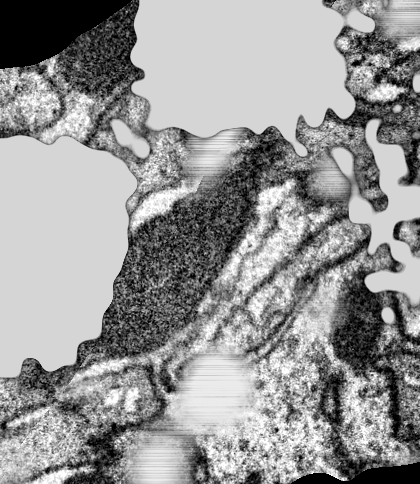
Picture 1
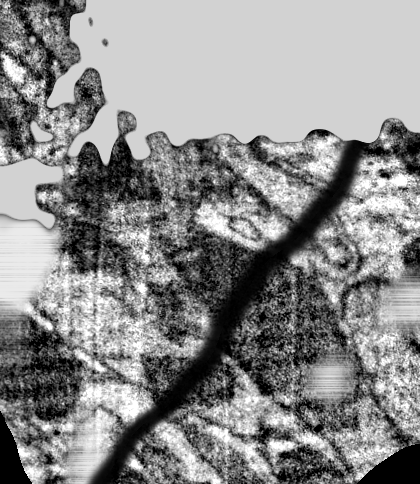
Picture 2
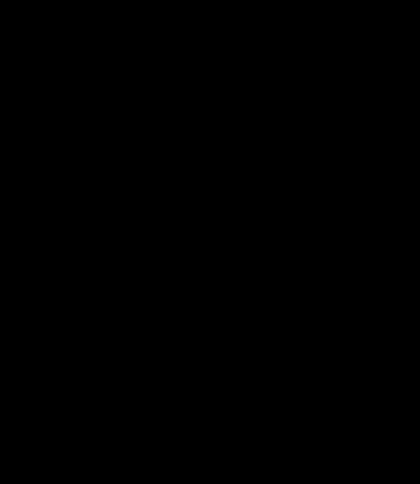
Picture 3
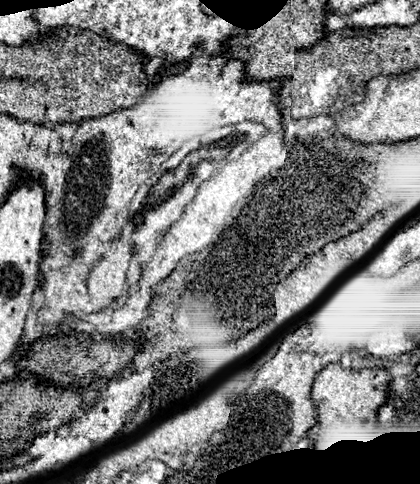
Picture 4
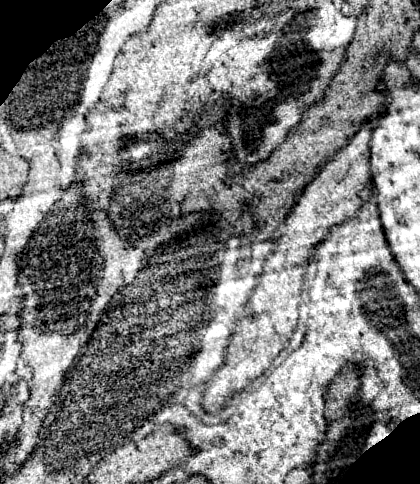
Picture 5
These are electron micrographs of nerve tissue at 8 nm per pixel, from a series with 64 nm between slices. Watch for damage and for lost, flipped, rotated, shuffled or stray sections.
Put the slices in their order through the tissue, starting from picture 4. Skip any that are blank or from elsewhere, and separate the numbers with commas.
4, 1, 2, 5

